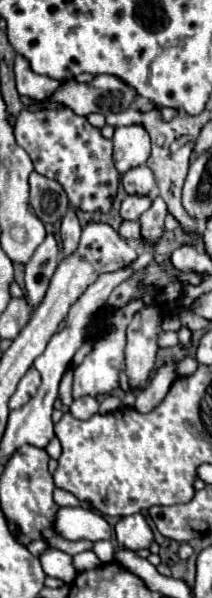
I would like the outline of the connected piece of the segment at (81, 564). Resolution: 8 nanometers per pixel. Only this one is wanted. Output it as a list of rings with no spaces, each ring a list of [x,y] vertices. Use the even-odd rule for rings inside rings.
[[[92,550],[74,556],[74,568],[76,568],[78,572],[82,572],[82,570],[90,570],[90,568],[96,568],[96,566],[100,566],[100,560],[96,558],[96,554],[94,554]]]

